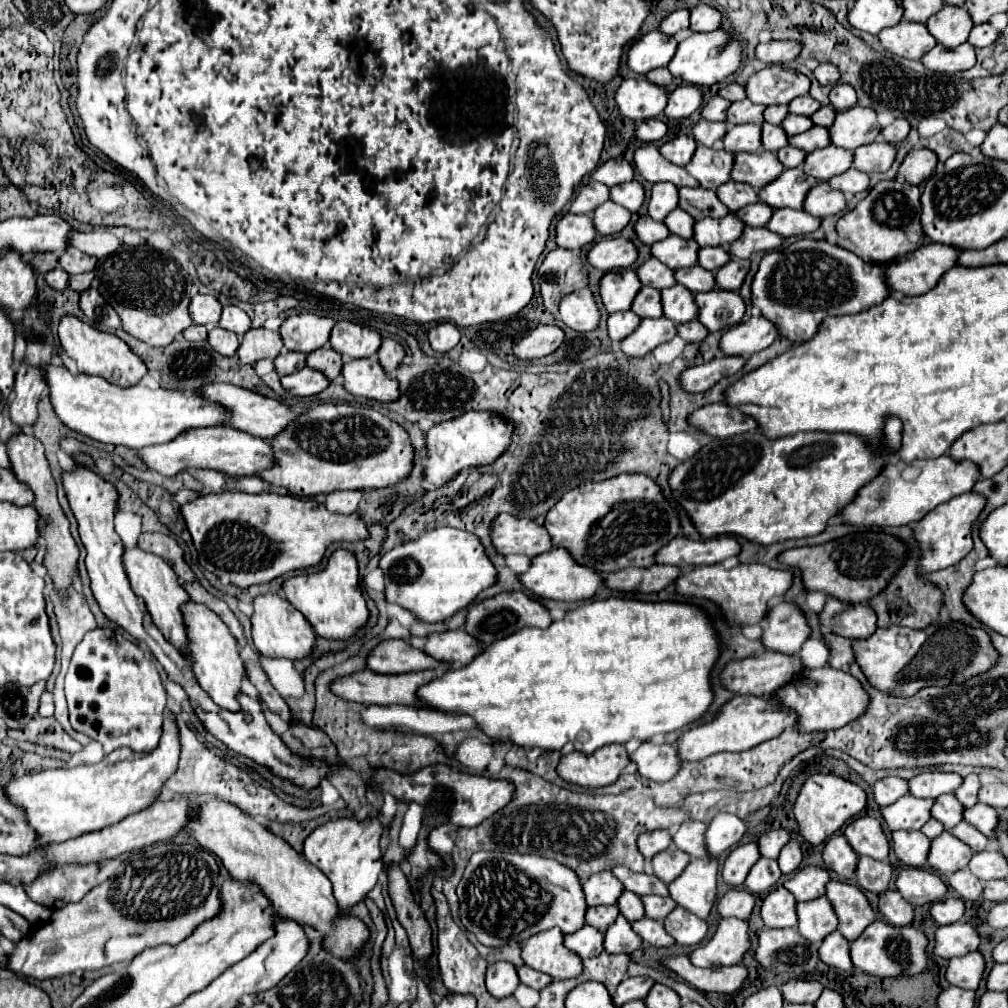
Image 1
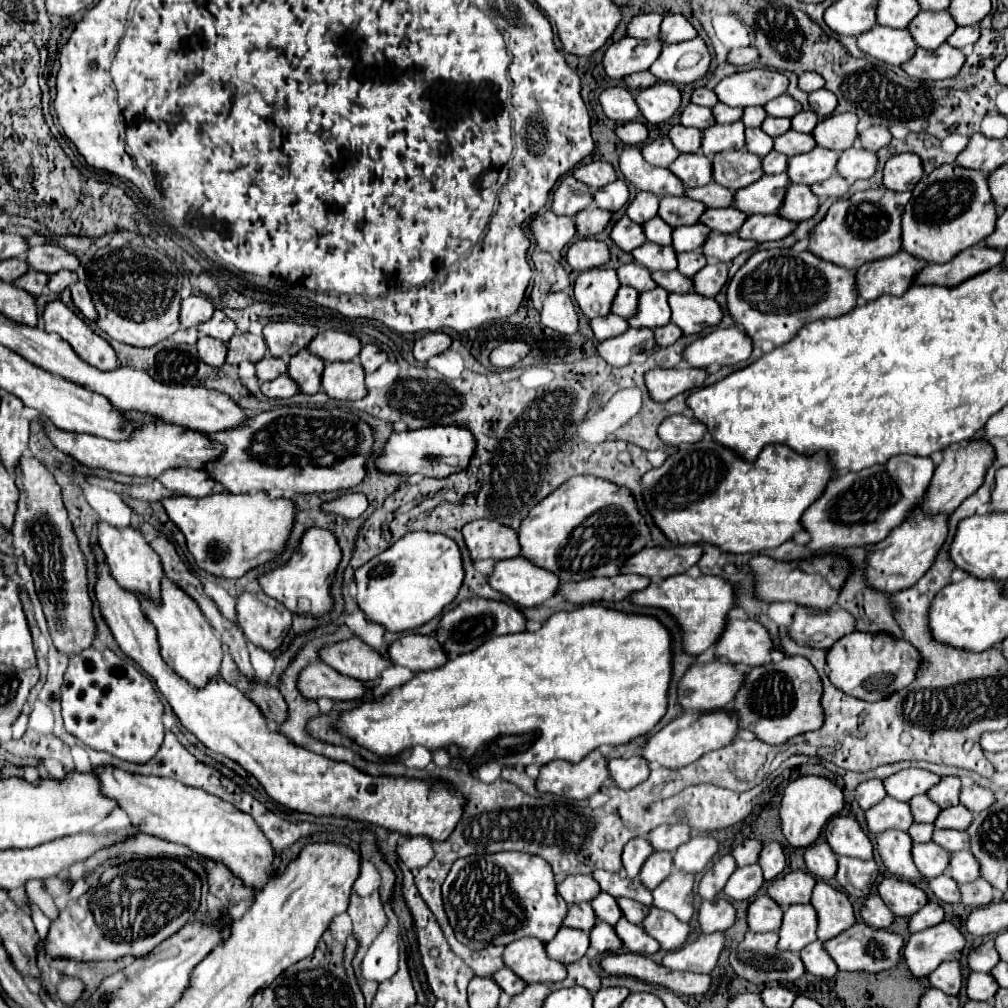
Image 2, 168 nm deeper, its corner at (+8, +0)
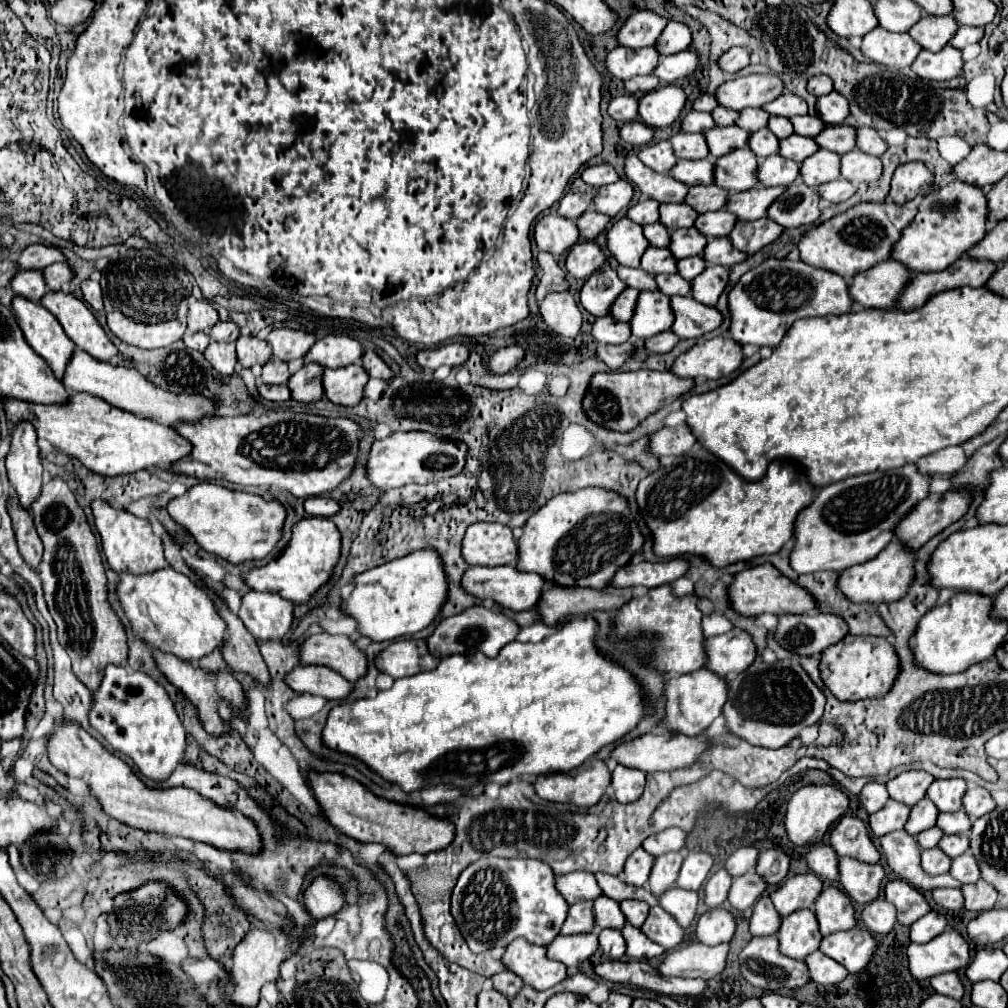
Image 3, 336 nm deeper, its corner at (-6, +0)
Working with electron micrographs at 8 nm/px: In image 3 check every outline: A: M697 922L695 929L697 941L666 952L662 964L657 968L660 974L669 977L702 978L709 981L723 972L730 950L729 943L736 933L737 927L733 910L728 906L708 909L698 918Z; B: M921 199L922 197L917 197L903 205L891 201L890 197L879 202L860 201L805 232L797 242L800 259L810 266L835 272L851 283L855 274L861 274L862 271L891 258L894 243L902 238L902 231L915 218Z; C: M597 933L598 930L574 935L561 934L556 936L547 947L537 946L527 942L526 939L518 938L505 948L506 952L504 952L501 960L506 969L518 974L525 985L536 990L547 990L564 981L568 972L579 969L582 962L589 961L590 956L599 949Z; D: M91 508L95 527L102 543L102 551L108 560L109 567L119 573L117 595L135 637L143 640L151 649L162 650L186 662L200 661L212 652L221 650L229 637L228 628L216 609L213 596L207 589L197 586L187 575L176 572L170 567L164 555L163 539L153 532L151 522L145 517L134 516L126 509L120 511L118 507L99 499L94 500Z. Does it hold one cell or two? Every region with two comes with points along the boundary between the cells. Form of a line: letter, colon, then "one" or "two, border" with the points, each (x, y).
A: two, border (697, 941), (699, 940), (703, 944), (708, 945), (714, 945), (723, 941), (728, 943)
B: one
C: two, border (547, 947), (546, 954), (551, 959), (560, 961), (568, 971)
D: two, border (169, 567), (166, 566), (153, 572), (138, 575), (129, 572), (119, 573)

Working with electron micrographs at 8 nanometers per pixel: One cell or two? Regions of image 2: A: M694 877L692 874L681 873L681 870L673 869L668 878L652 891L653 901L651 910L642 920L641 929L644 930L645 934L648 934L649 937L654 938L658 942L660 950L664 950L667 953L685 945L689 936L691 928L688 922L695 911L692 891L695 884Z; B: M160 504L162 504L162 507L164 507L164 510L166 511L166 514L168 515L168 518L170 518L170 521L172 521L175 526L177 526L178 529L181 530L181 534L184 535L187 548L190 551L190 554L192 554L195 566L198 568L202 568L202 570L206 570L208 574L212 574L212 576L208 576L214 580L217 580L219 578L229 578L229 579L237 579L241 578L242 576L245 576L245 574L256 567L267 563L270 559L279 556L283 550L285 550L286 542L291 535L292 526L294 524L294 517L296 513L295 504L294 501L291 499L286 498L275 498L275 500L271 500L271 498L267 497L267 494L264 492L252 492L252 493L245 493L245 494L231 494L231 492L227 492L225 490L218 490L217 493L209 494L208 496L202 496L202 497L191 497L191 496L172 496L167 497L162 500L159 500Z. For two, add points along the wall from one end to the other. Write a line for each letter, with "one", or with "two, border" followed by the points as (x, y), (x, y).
A: two, border (651, 907), (666, 909), (687, 923)
B: one

